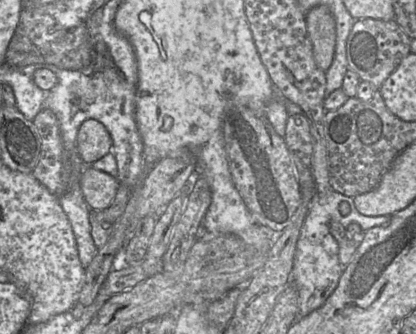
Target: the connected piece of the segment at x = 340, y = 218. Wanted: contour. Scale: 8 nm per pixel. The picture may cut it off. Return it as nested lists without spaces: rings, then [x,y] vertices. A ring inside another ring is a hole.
[[[333,189],[327,193],[315,194],[312,199],[311,208],[301,228],[300,235],[296,244],[294,255],[294,265],[291,273],[291,282],[298,292],[299,316],[302,318],[313,312],[319,307],[327,294],[337,287],[344,267],[339,261],[339,243],[329,231],[329,222],[337,221],[345,229],[351,223],[357,223],[363,231],[367,231],[375,226],[387,225],[392,215],[387,216],[365,216],[358,212],[354,205],[354,198],[340,194]],[[347,202],[350,205],[350,212],[342,215],[339,205]]]

